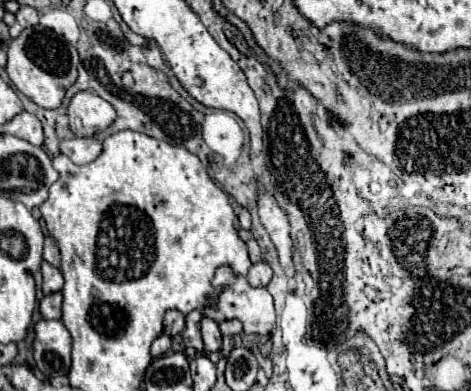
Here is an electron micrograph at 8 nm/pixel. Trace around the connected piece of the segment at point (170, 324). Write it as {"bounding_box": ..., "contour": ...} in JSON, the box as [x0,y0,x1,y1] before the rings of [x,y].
{"bounding_box":[163,310,185,336],"contour":[[[169,310],[169,312],[165,314],[163,326],[165,326],[165,334],[167,334],[167,336],[175,336],[175,334],[179,334],[179,332],[183,330],[183,326],[185,326],[185,316],[183,316],[181,312],[177,312],[177,310]]]}

